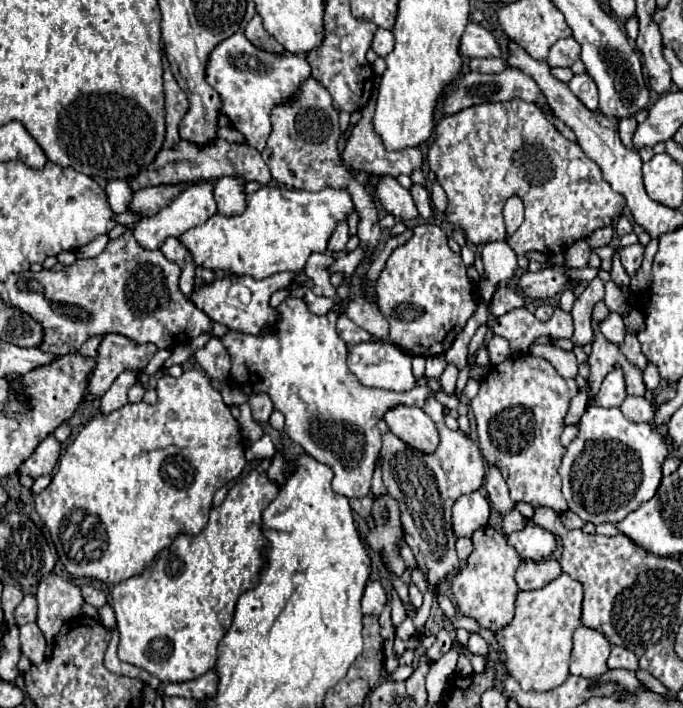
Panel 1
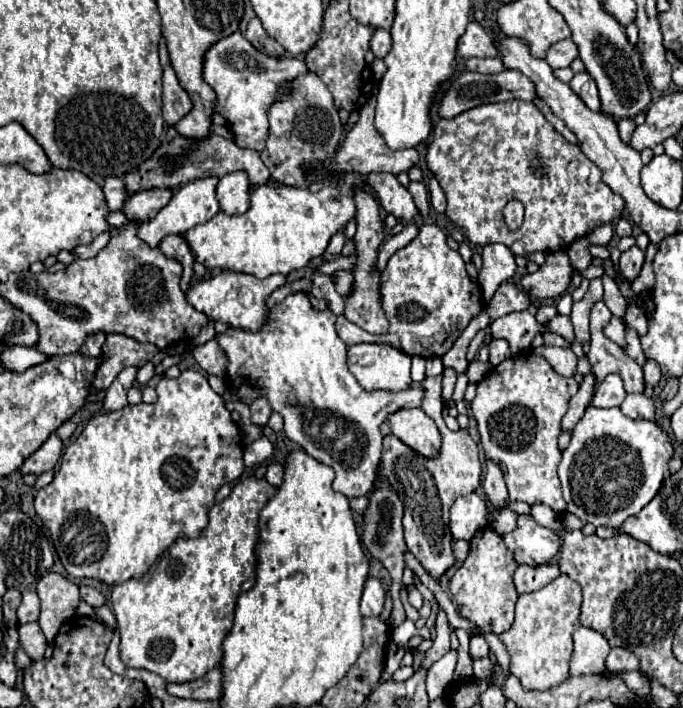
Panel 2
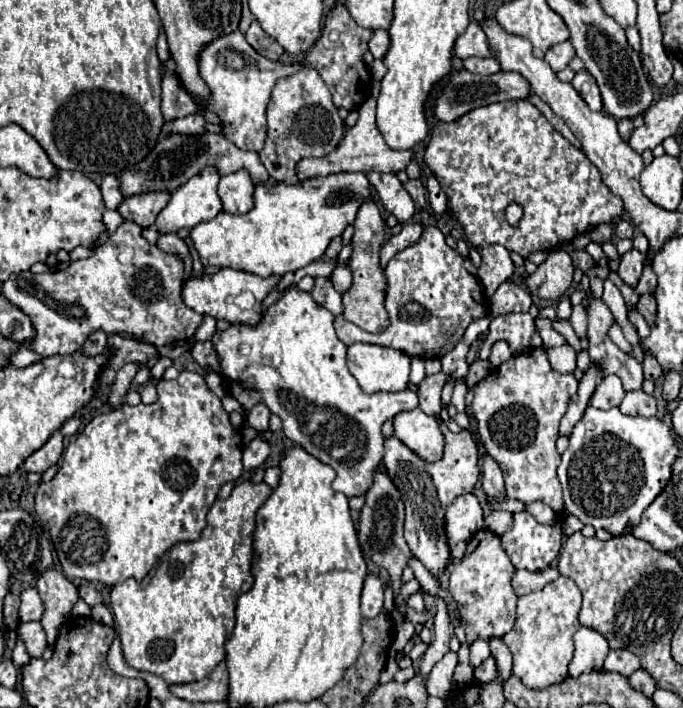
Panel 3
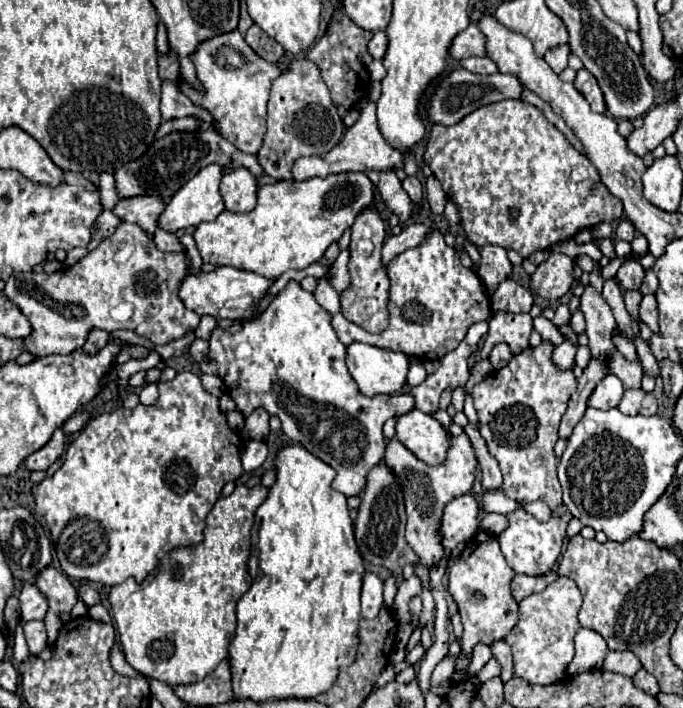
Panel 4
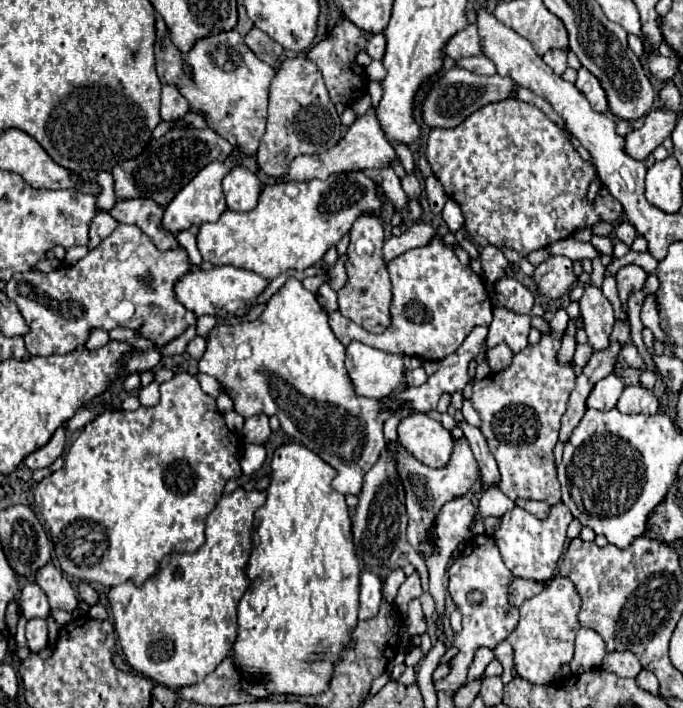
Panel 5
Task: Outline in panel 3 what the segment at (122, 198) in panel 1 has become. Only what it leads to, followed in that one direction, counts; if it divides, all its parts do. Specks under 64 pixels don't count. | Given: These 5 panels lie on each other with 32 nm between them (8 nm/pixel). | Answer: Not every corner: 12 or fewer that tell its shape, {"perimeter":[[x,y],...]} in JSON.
{"perimeter":[[104,176],[102,190],[108,210],[116,210],[124,196],[116,176]]}

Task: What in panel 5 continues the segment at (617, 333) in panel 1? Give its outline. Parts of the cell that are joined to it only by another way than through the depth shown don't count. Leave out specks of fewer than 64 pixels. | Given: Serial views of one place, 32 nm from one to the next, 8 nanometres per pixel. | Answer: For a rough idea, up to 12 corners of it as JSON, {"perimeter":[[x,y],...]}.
{"perimeter":[[632,342],[622,344],[622,358],[628,364],[640,364],[644,370],[644,362]]}

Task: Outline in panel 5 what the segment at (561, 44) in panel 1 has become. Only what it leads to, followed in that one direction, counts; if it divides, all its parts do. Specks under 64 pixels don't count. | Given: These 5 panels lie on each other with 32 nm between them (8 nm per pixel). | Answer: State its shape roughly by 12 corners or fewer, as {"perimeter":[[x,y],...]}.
{"perimeter":[[548,50],[544,62],[560,76],[566,70],[566,50]]}

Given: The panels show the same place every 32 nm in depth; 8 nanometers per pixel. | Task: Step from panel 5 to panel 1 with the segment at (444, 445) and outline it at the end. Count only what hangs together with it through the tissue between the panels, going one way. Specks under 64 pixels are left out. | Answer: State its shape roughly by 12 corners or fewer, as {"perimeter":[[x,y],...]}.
{"perimeter":[[398,404],[384,420],[400,440],[434,452],[436,424],[416,406]]}

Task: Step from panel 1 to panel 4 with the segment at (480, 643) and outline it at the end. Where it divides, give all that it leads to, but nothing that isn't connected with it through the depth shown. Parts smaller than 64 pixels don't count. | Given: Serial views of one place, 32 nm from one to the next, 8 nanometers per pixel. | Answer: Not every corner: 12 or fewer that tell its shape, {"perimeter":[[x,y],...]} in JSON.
{"perimeter":[[474,646],[470,656],[470,676],[482,670],[492,658],[490,646]]}

